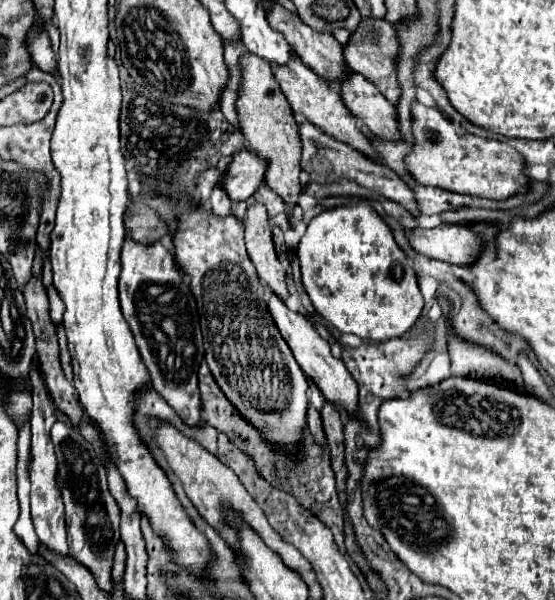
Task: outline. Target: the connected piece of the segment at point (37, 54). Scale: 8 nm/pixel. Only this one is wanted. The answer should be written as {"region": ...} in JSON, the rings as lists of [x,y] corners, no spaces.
{"region":[[[47,32],[39,34],[37,38],[27,38],[27,46],[29,46],[29,52],[31,52],[31,58],[33,58],[33,64],[43,70],[43,72],[55,72],[55,66],[57,66],[57,60],[55,60],[55,54],[51,50],[51,42],[49,42],[49,36]]]}

